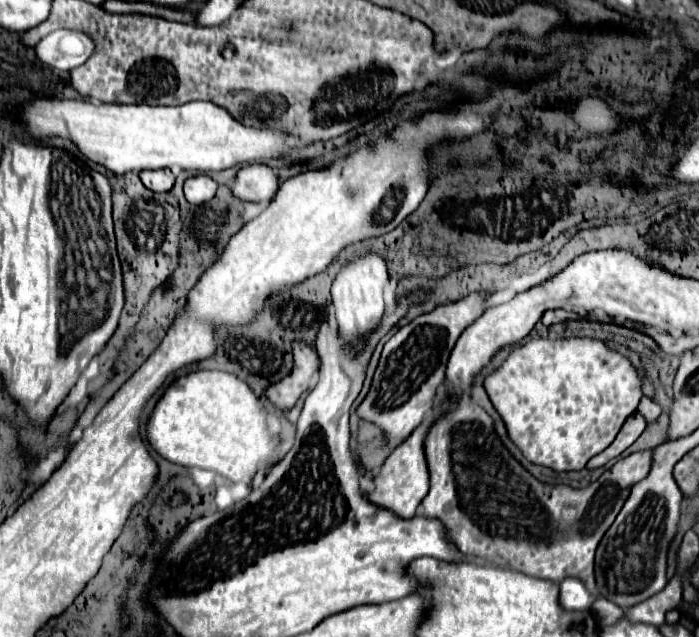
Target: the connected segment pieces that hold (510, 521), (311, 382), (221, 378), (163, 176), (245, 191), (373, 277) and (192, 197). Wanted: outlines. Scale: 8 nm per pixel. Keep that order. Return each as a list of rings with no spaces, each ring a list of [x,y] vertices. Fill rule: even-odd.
[[[469,394],[459,396],[453,408],[431,424],[423,442],[423,450],[429,468],[429,492],[419,506],[419,514],[441,520],[449,540],[455,542],[461,554],[479,556],[497,566],[519,570],[527,576],[551,580],[555,584],[559,584],[563,578],[579,578],[591,594],[597,594],[593,578],[595,548],[619,514],[623,502],[631,492],[631,486],[647,476],[651,464],[651,450],[643,450],[617,460],[609,470],[603,472],[597,482],[585,490],[541,484],[509,454],[509,450],[493,432],[493,420],[481,406],[471,400]],[[565,506],[577,510],[573,522],[565,522],[561,518],[561,510]]]
[[[303,340],[291,342],[293,370],[279,384],[271,384],[265,396],[281,410],[291,410],[319,380],[319,354],[317,348]]]
[[[193,370],[173,380],[149,416],[147,440],[159,456],[173,464],[215,470],[243,484],[253,480],[259,466],[269,470],[279,462],[275,458],[279,442],[267,432],[259,398],[243,380],[219,370]]]
[[[169,168],[143,170],[143,172],[139,172],[139,178],[153,192],[169,192],[173,188],[173,184],[175,184],[175,176],[173,176],[173,172]]]
[[[247,164],[239,170],[231,190],[247,202],[271,200],[279,190],[279,174],[267,164]]]
[[[369,252],[361,258],[355,258],[339,270],[337,278],[333,280],[331,294],[333,294],[333,308],[335,308],[335,316],[337,316],[341,336],[355,340],[355,338],[365,336],[367,332],[371,332],[377,326],[377,322],[381,320],[383,310],[385,310],[383,288],[385,288],[387,280],[389,280],[387,264],[375,252]]]
[[[205,174],[201,176],[191,176],[185,182],[185,196],[191,204],[203,204],[211,200],[217,192],[217,182]]]

